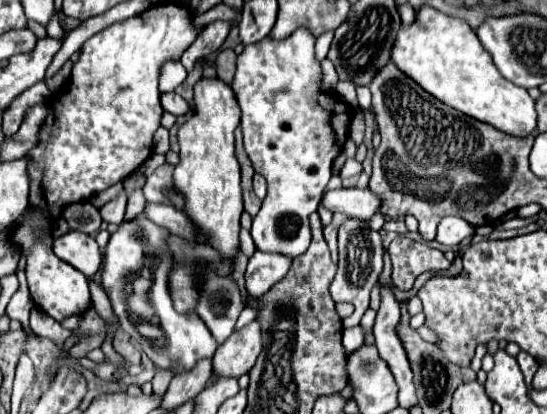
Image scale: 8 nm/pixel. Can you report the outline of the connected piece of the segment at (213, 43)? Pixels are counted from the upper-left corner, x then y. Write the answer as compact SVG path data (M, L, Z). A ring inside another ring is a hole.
M214 21L210 25L206 25L202 29L202 33L196 37L196 43L192 43L186 53L182 55L182 65L186 67L186 71L190 73L194 63L200 59L200 57L208 57L212 53L218 53L224 45L224 41L228 39L228 33L230 33L232 25L228 21Z

